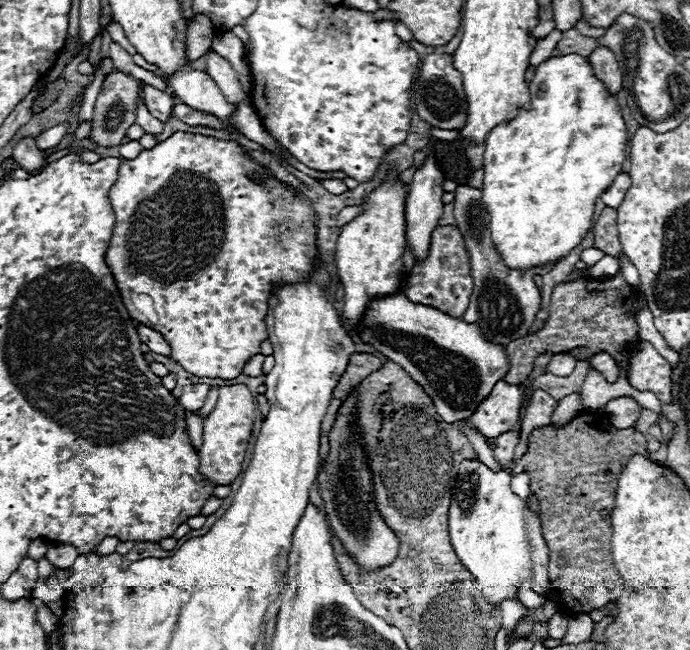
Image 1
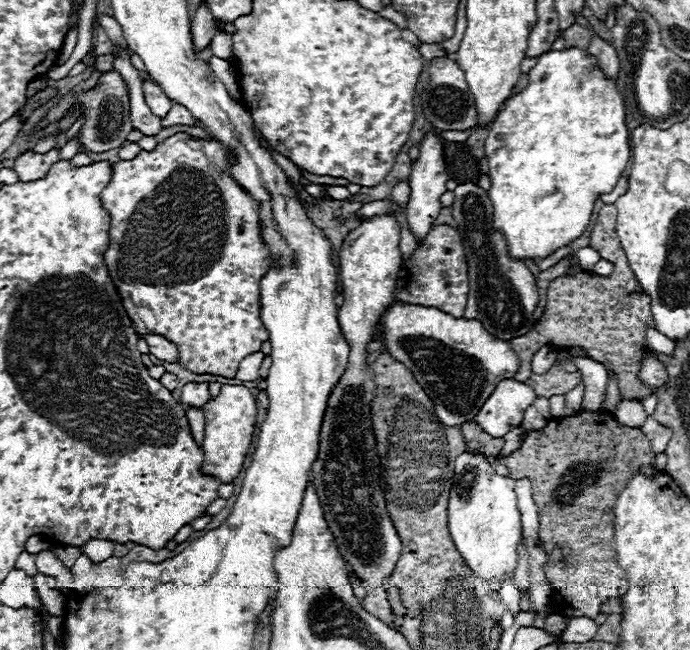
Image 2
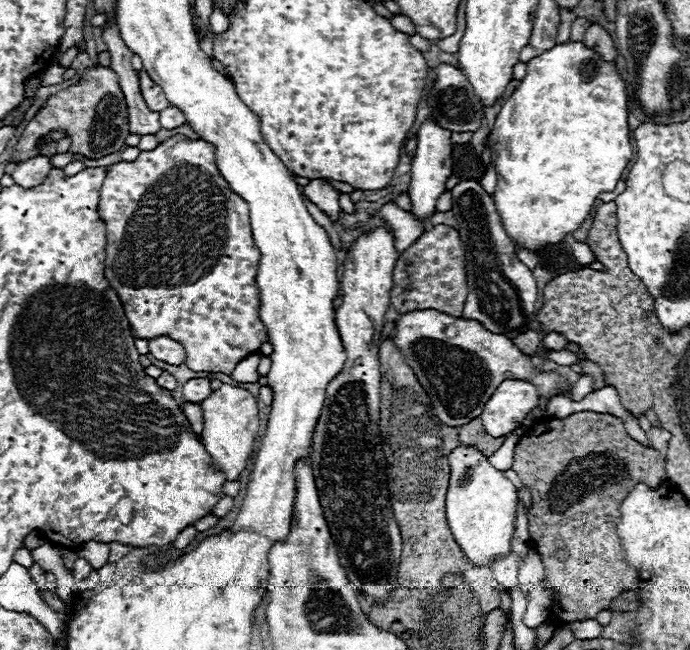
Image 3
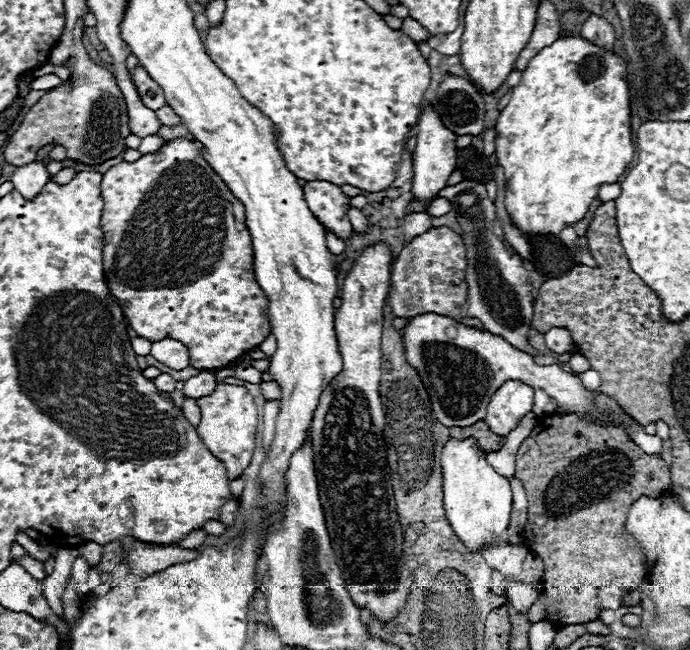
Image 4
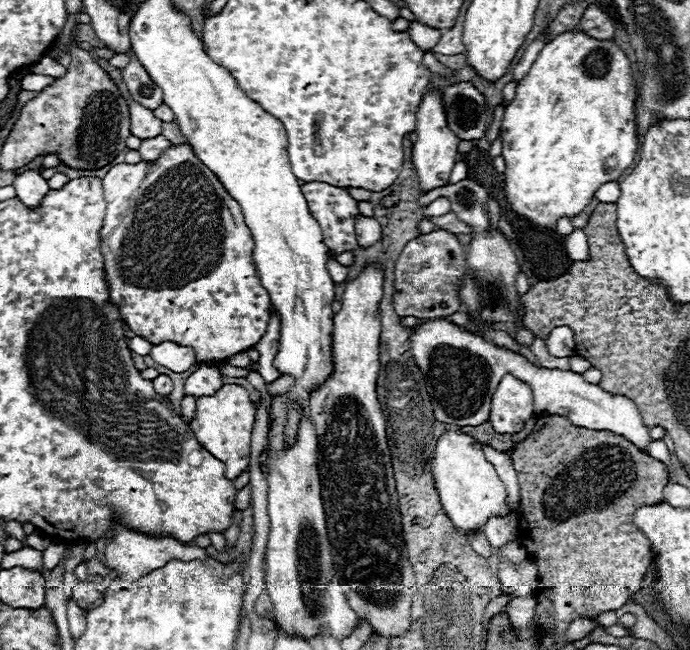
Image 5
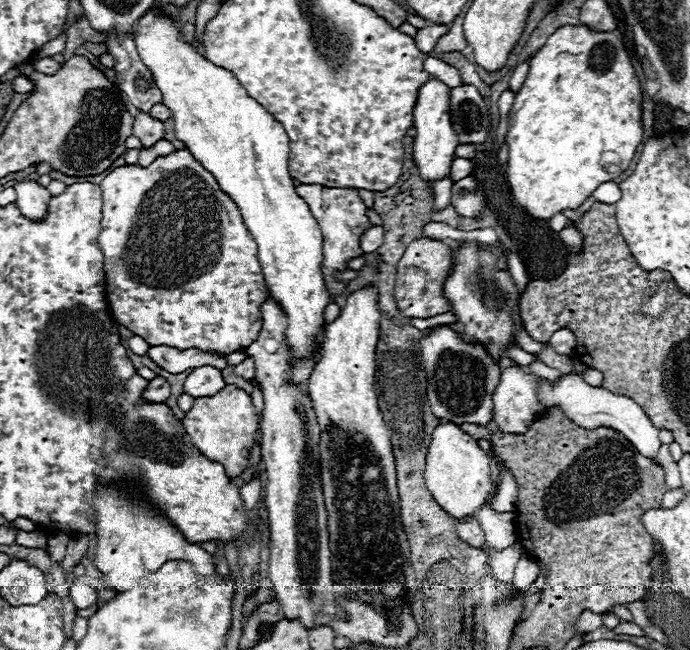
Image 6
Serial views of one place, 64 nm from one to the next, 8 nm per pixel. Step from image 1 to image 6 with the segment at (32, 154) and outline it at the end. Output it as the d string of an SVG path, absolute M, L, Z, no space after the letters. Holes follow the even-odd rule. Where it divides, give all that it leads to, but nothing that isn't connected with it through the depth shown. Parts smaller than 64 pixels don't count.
M18 182L16 184L16 206L28 220L40 222L48 214L48 202L50 194L46 188L40 188L38 182Z

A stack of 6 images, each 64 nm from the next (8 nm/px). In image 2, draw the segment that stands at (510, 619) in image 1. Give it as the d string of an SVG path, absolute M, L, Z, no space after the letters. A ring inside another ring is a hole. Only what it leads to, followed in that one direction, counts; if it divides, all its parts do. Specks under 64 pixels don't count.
M508 578L508 580L502 584L500 596L502 596L504 606L510 608L510 612L516 616L516 614L520 612L520 594L518 594L518 588L516 588L514 578Z

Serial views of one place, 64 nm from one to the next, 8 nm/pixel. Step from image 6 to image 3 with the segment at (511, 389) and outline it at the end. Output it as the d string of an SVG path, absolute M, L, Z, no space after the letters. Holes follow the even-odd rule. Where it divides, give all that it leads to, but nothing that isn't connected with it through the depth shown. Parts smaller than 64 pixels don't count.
M504 380L486 402L480 420L488 434L506 436L520 426L524 416L538 404L538 392L530 382Z

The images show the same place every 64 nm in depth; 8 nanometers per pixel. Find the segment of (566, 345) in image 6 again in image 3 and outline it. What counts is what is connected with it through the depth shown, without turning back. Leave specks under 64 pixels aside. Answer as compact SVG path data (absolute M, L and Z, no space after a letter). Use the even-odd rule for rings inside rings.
M550 332L546 338L544 338L544 348L550 348L550 350L564 350L568 346L568 340L558 334L558 332Z

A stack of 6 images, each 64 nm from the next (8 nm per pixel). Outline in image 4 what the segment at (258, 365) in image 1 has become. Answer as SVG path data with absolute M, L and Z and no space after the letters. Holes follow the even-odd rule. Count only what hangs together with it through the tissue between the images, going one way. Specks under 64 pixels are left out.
M238 366L236 368L236 376L240 380L250 382L250 384L260 384L262 382L262 374L256 368L252 368L252 366Z

